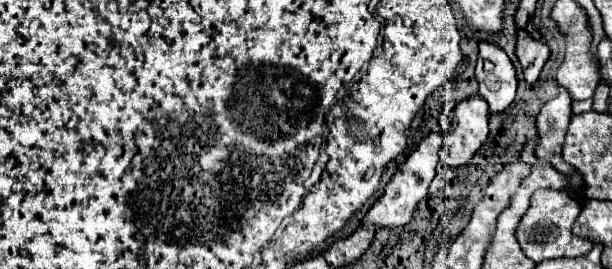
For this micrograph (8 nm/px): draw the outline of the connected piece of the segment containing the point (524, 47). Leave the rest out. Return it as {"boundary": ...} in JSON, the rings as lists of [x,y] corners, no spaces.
{"boundary":[[[526,31],[516,33],[516,57],[528,83],[534,83],[538,79],[548,55],[550,51],[542,41],[534,41]]]}

